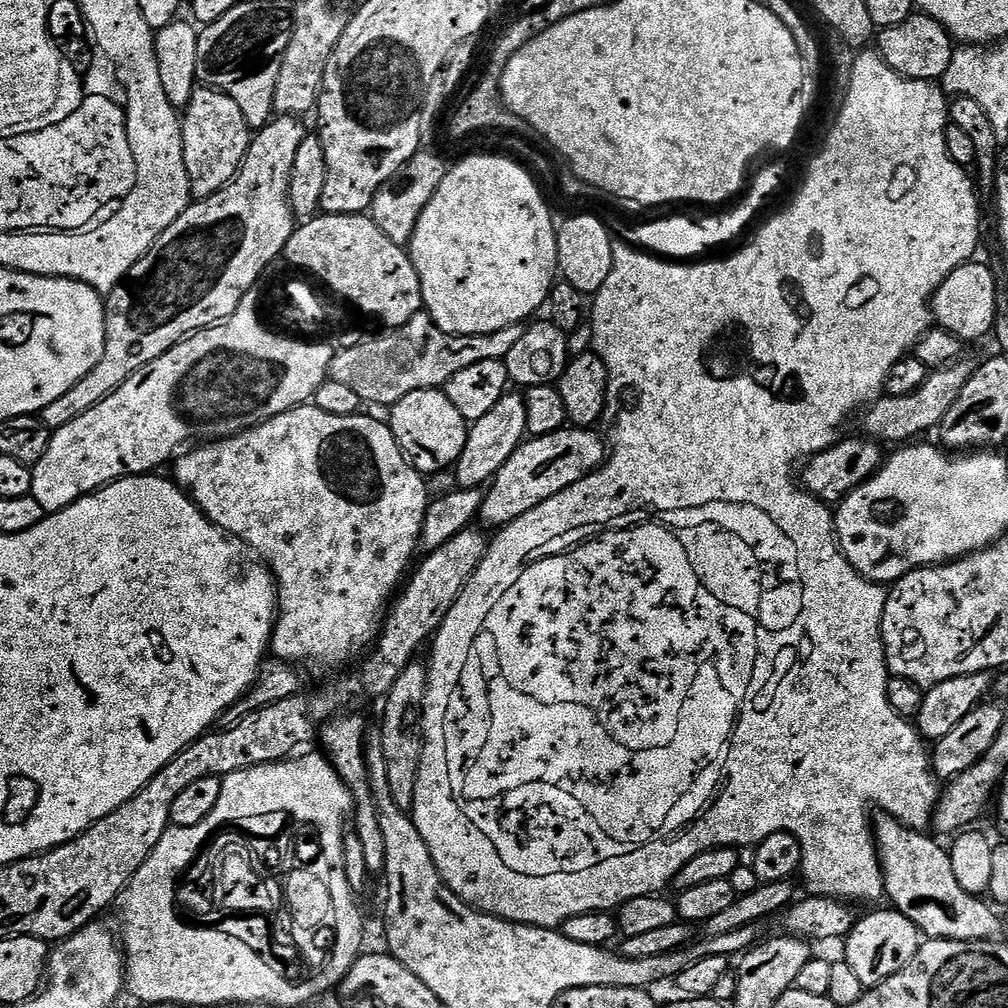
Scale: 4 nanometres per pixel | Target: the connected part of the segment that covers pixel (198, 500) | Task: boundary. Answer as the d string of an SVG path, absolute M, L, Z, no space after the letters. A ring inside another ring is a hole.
M309 402L300 405L299 408L286 410L274 418L262 422L257 428L248 428L237 436L227 436L225 440L201 443L199 446L193 447L196 448L193 452L185 451L183 453L185 456L181 455L175 461L175 464L177 463L176 476L174 475L175 483L199 506L204 517L239 541L245 549L253 548L257 552L255 555L271 572L278 597L278 611L276 623L272 625L270 645L271 655L274 654L273 657L276 660L285 660L297 666L313 664L316 668L340 668L343 664L351 665L357 657L367 653L375 645L376 637L380 635L385 615L390 608L390 601L397 595L398 589L413 563L412 555L418 552L422 522L430 503L429 481L419 470L408 463L404 452L394 438L391 427L385 421L383 424L382 421L375 420L372 416L364 415L326 414L326 410L318 410L315 403Z

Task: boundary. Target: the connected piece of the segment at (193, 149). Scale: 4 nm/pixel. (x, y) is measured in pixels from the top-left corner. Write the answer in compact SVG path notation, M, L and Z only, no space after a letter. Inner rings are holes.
M197 86L182 112L182 146L193 197L212 196L236 177L240 163L252 144L253 135L253 129L249 128L246 118L242 118L242 110L238 110L234 98L216 88Z

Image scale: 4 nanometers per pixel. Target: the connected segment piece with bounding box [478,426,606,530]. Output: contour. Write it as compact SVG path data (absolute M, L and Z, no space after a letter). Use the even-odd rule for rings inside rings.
M565 426L554 434L525 439L487 485L479 523L489 524L492 530L503 528L505 524L522 518L522 514L534 510L534 506L542 506L546 498L554 498L554 494L562 494L562 490L574 486L574 482L582 482L582 478L597 472L605 460L605 441L601 433L599 436L592 428Z

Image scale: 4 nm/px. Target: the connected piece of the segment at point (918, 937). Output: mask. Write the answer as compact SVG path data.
M895 910L888 912L872 912L855 921L852 926L852 933L843 941L843 959L848 962L851 970L854 970L860 983L865 989L876 988L886 978L898 974L914 954L918 954L922 943L922 933L910 918Z

